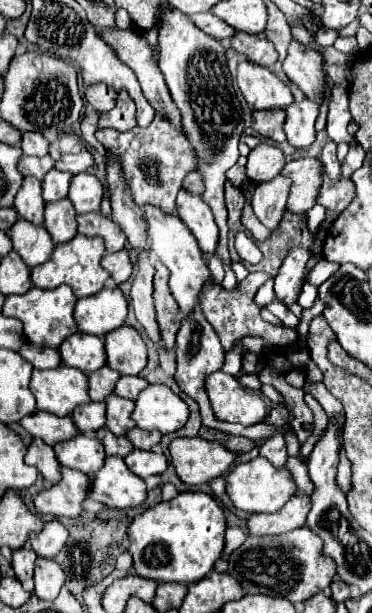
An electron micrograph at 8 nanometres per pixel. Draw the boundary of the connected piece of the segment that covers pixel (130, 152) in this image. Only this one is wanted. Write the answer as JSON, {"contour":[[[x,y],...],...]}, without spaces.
{"contour":[[[155,113],[155,119],[149,127],[135,127],[131,131],[97,129],[95,137],[99,139],[99,143],[107,145],[109,151],[121,157],[125,179],[139,207],[151,203],[161,207],[165,213],[175,211],[175,197],[181,189],[181,181],[187,173],[197,171],[197,159],[187,137],[171,125],[167,115]]]}

